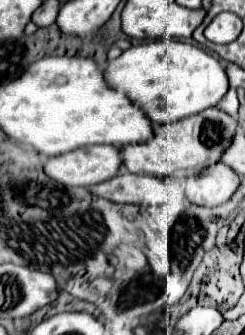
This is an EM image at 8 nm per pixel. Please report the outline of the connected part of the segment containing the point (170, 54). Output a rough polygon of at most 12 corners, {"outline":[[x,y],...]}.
{"outline":[[176,39],[125,49],[105,83],[173,123],[215,107],[221,63]]}

